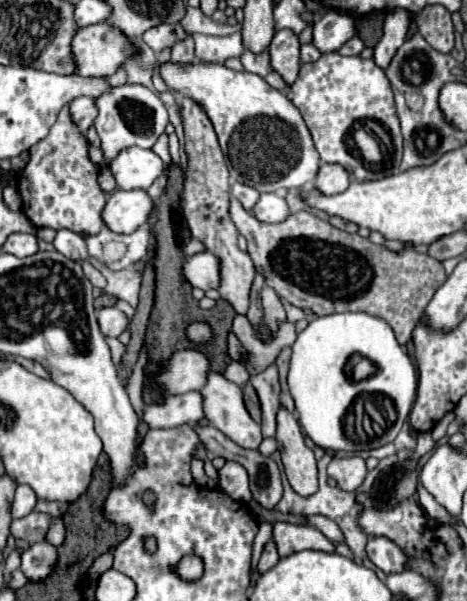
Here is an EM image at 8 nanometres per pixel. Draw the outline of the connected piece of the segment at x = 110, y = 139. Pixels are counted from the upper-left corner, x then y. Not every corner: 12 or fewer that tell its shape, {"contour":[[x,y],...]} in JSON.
{"contour":[[144,85],[96,97],[94,127],[106,159],[150,149],[168,113]]}

